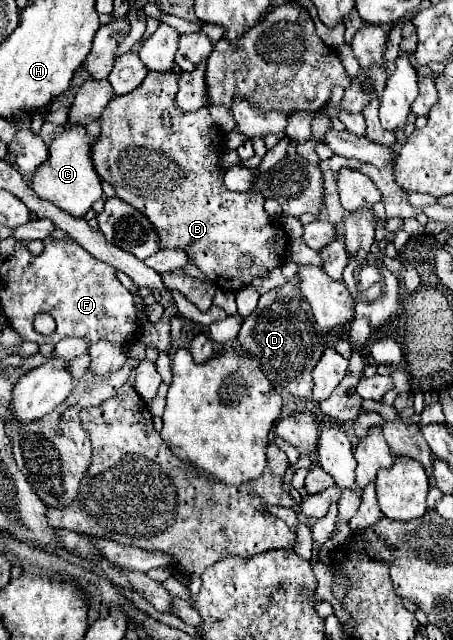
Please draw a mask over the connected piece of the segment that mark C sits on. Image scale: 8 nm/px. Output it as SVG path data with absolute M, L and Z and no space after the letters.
M70 126L56 134L50 146L50 158L34 172L32 190L42 198L52 202L54 206L62 208L64 212L72 214L74 218L82 218L96 200L102 198L100 176L96 174L90 158L92 142L86 140L84 126Z

